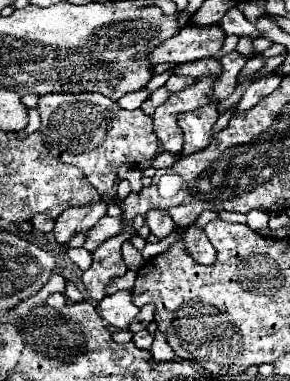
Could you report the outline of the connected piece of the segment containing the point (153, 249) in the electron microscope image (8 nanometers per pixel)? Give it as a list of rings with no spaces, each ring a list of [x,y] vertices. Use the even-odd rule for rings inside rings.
[[[176,227],[176,229],[174,229],[174,233],[172,233],[170,237],[166,237],[164,241],[150,243],[150,245],[146,243],[146,247],[142,249],[142,255],[144,255],[144,259],[150,259],[150,257],[156,257],[158,253],[162,253],[162,251],[164,251],[164,249],[166,249],[166,247],[172,243],[172,241],[176,241],[176,237],[180,237],[180,233],[178,233],[178,231],[184,231],[184,229],[182,229],[182,227]],[[148,255],[150,255],[150,257],[148,257]]]

